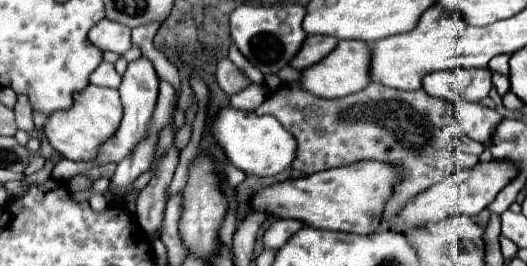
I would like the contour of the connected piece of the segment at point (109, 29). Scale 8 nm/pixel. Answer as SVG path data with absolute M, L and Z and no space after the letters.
M103 17L89 31L89 39L103 51L115 51L115 53L123 55L131 47L131 27Z

